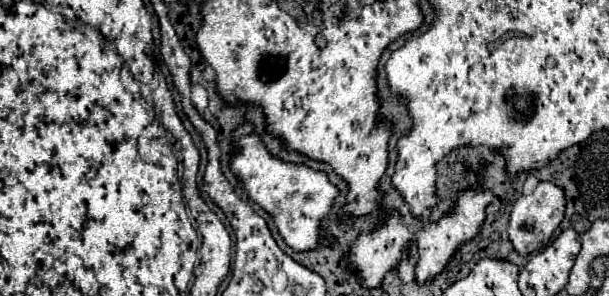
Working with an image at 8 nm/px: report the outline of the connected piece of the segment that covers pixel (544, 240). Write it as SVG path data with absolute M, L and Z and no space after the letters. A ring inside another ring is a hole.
M548 181L538 183L538 187L534 189L534 193L518 197L518 201L512 207L508 235L510 235L510 241L512 241L514 249L520 255L530 255L530 253L534 253L534 251L538 251L538 249L542 249L542 247L548 245L552 233L562 223L564 203L566 203L564 191L560 187L556 187L554 183L548 183Z

